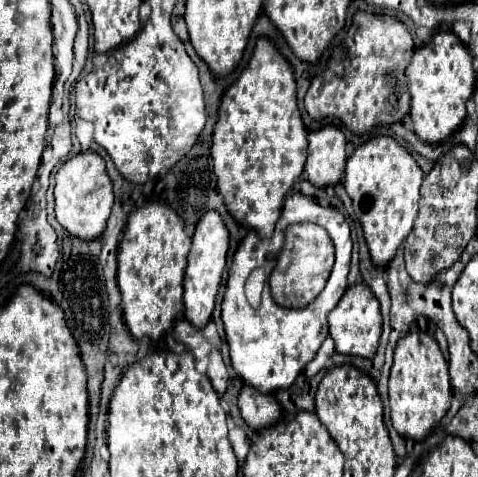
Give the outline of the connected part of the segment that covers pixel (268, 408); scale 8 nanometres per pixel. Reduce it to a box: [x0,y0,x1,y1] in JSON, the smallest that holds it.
[239,386,281,430]

